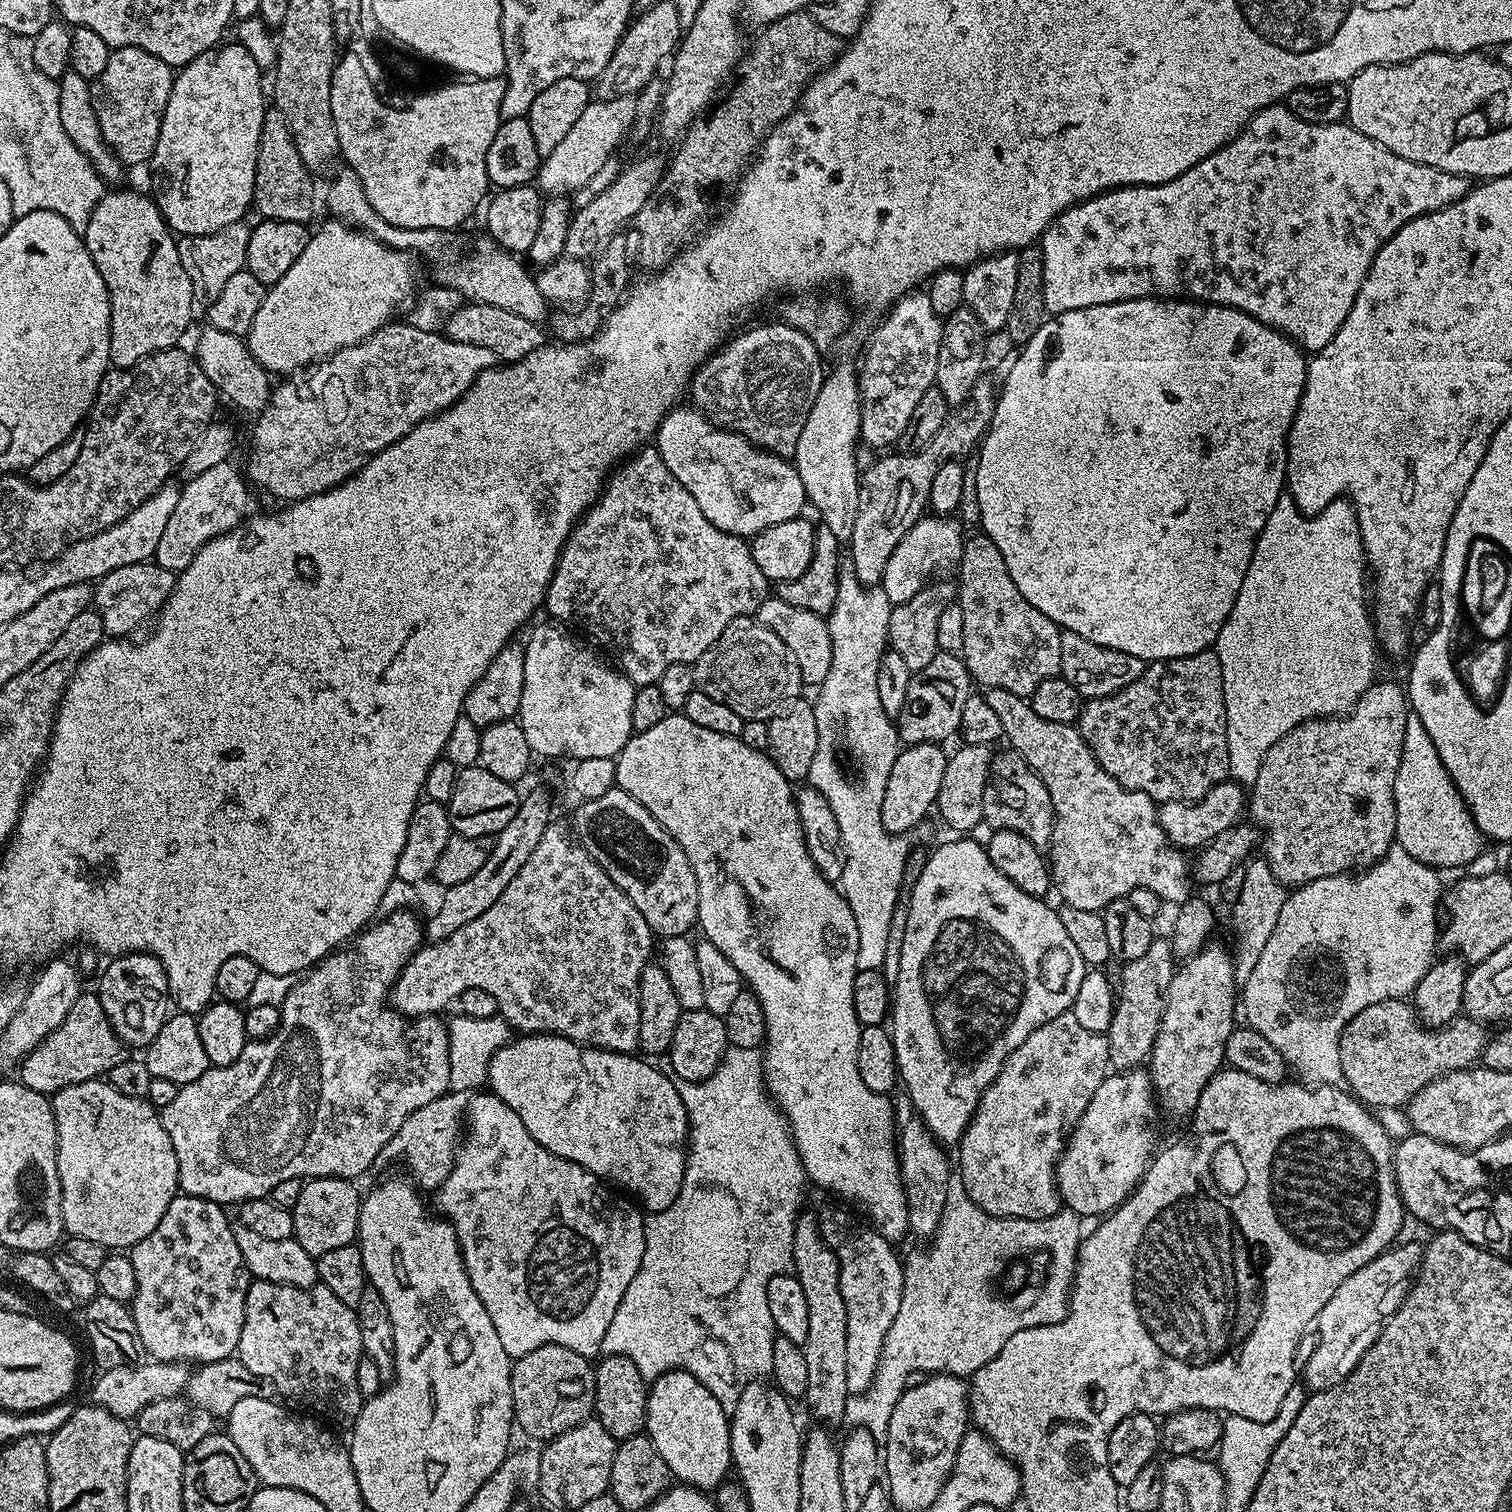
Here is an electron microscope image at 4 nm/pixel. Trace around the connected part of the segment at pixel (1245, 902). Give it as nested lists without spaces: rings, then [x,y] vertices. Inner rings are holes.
[[[1251,859],[1245,865],[1245,868],[1247,868],[1234,906],[1237,946],[1235,950],[1232,950],[1233,976],[1237,985],[1240,986],[1244,984],[1245,980],[1250,978],[1250,973],[1254,970],[1255,963],[1258,962],[1259,955],[1262,954],[1267,939],[1274,932],[1275,923],[1278,922],[1278,917],[1282,912],[1283,903],[1288,893],[1287,887],[1274,877],[1267,859],[1259,859]]]

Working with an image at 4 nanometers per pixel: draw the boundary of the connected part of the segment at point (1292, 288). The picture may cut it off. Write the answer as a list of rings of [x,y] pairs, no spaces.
[[[1283,103],[1272,104],[1263,108],[1228,144],[1223,144],[1214,154],[1210,154],[1202,162],[1190,166],[1186,174],[1178,174],[1170,182],[1161,184],[1142,184],[1127,188],[1114,188],[1101,192],[1068,208],[1057,220],[1052,221],[1038,241],[1042,254],[1042,282],[1044,283],[1045,313],[1055,314],[1082,310],[1099,304],[1113,304],[1123,300],[1140,300],[1144,296],[1157,298],[1188,298],[1205,304],[1225,304],[1227,308],[1237,308],[1254,317],[1266,326],[1276,328],[1289,336],[1290,339],[1304,349],[1305,353],[1315,354],[1323,350],[1326,342],[1338,334],[1342,322],[1346,322],[1346,314],[1350,314],[1350,306],[1354,306],[1354,298],[1358,290],[1362,290],[1364,276],[1370,270],[1378,250],[1406,222],[1433,212],[1439,208],[1458,202],[1470,190],[1467,176],[1450,174],[1438,170],[1434,166],[1426,166],[1422,162],[1410,162],[1390,150],[1380,147],[1366,134],[1354,130],[1351,124],[1311,124],[1302,122]]]

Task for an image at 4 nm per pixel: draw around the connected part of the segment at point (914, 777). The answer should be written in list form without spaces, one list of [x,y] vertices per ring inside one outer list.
[[[909,744],[901,747],[898,758],[894,758],[894,767],[890,770],[890,778],[886,778],[886,790],[882,794],[882,826],[886,826],[886,830],[892,833],[893,836],[902,836],[911,833],[911,828],[916,828],[928,816],[928,811],[931,813],[936,806],[938,798],[938,790],[942,786],[942,774],[946,774],[946,762],[948,761],[949,753],[943,752],[943,747],[940,744]]]

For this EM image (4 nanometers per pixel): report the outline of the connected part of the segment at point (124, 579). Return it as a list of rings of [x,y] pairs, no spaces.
[[[145,562],[132,566],[118,566],[118,570],[110,570],[110,574],[95,581],[92,604],[94,611],[102,618],[105,633],[112,638],[128,638],[135,633],[132,631],[139,624],[147,625],[170,598],[176,585],[176,577],[177,573],[154,562]]]

